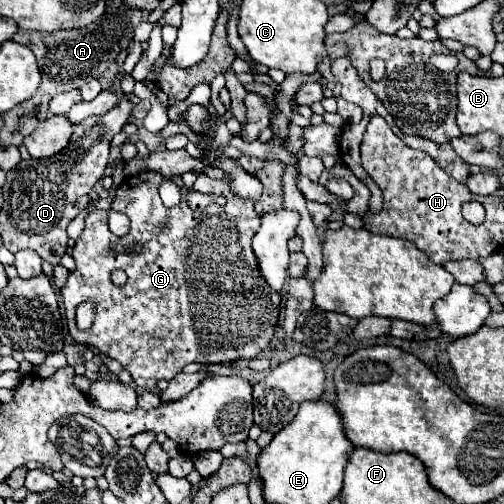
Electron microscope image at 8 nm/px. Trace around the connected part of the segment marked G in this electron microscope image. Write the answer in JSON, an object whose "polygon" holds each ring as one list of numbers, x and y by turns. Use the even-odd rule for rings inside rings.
{"polygon":[[140,172,140,174,134,174,134,176,124,178,124,182,116,188,116,196,114,196,114,200,112,200,112,210,114,210,114,212,122,212,122,214,126,214,126,216,130,218,130,222,132,222,132,224,130,224,130,232,128,232,126,236,118,238,118,236,114,236,114,234,108,230,108,212,106,212,106,210,94,210,94,212,90,212,90,214,86,216,84,232,76,238,76,246,74,246,74,250,72,250,72,258,74,258,76,266,74,266,74,270,70,270,70,276,68,276,66,284,64,284,64,288,60,290,60,292,62,292,62,298,64,298,66,316,68,316,68,328,70,328,72,338,74,338,76,342,80,342,80,344,92,344,92,346,96,346,102,354,106,354,106,356,118,360,118,362,124,366,124,370,130,372,134,384,140,386,140,388,144,388,144,390,148,390,154,382,158,382,158,380,162,380,162,378,164,378,164,380,172,380,172,378,174,378,178,372,182,372,182,368,184,368,186,364,190,364,190,362,198,362,198,364,210,366,210,364,232,362,232,360,238,360,238,358,246,358,246,360,256,358,258,352,262,352,262,350,268,346,270,338,274,336,274,328,276,328,276,324,278,324,278,312,280,312,280,294,276,294,274,290,270,290,268,284,266,284,266,280,260,278,260,270,258,270,258,266,256,266,256,256,254,256,254,252,252,252,252,248,250,248,250,242,252,242,256,230,260,228,260,218,258,218,258,214,254,212,254,204,252,204,250,200,242,200,242,198,234,196,232,190,230,190,230,186,228,186,228,182,224,182,224,180,214,180,214,178,206,176,206,174,200,174,200,176,196,178,196,182,194,182,194,190,206,192,206,194,222,196,226,202,224,202,224,204,212,204,212,206,208,206,204,212,192,212,192,210,188,208,188,204,186,204,186,192,188,192,188,190,186,190,186,186,182,184,182,178,180,178,180,176,174,176,172,180,180,186,182,200,180,200,178,206,174,206,174,208,168,210,168,208,162,204,160,196,158,196,158,186,160,186,160,182,162,182,162,176,160,176,160,174,156,174,156,172],[136,242,140,242,140,244,144,246,142,252,138,252,138,254,136,254,136,252,124,252,124,254,114,252,114,246,116,246,116,244,122,244,124,248,130,248,130,246,136,244],[116,268,120,268,120,270,124,270,124,272,128,274,128,282,126,282,124,286,114,286,112,280,110,280,110,274,112,274,112,270,116,270],[78,302,96,302,96,316,94,316,94,322,92,322,90,330,78,330,78,326,76,326,76,312,74,312,74,310,76,310],[202,336,206,336,208,342,202,344]]}

